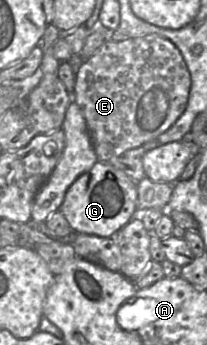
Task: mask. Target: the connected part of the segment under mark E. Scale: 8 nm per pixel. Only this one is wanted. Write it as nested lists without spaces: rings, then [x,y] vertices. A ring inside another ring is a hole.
[[[151,34],[116,42],[107,40],[79,67],[73,101],[79,106],[98,161],[108,162],[130,149],[157,139],[183,114],[189,100],[191,75],[186,62],[170,40]]]

